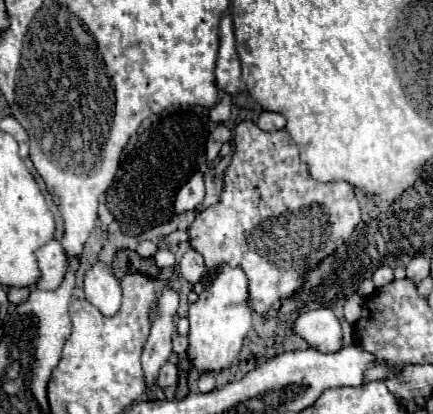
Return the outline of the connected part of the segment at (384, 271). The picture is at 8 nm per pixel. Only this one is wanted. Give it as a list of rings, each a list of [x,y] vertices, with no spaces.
[[[380,267],[376,273],[374,273],[374,285],[380,289],[380,287],[384,287],[384,285],[388,285],[392,279],[394,279],[394,275],[392,275],[392,269],[390,267]]]

